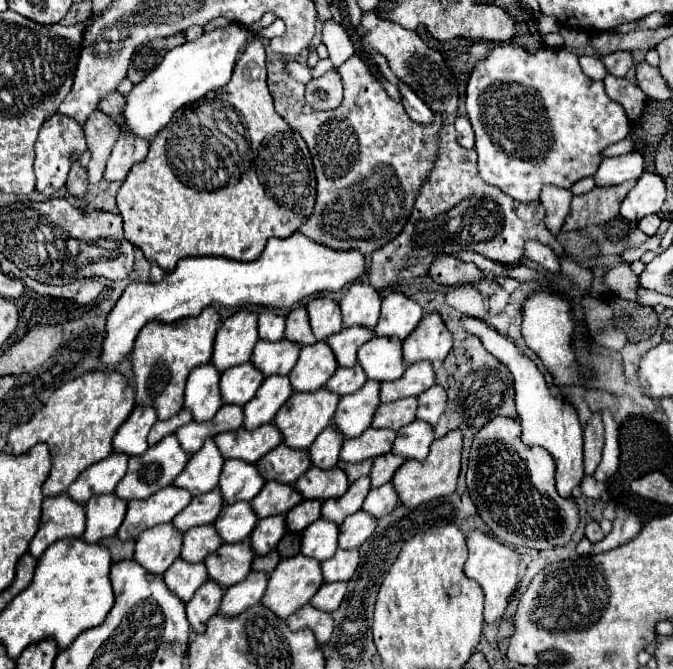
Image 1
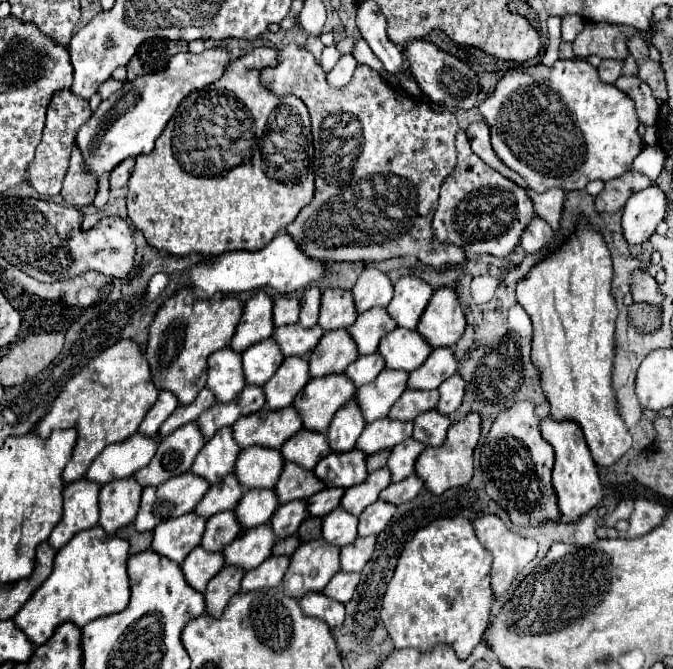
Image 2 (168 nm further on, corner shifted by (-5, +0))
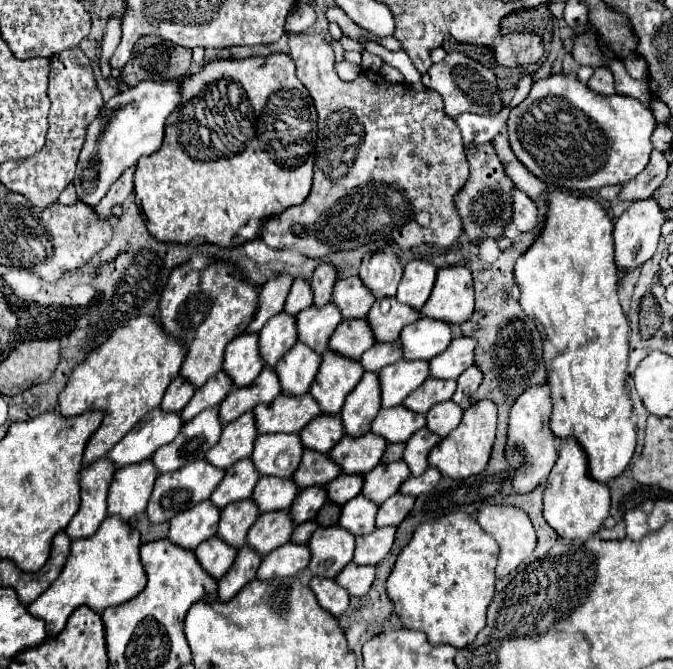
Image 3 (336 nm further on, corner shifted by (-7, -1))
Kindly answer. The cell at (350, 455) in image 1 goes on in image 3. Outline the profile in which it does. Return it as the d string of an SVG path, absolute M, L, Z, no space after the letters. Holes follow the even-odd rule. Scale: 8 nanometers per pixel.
M390 407L390 409L380 409L376 419L372 421L372 433L386 439L388 443L404 443L408 441L418 429L422 429L424 415L408 411L406 407Z

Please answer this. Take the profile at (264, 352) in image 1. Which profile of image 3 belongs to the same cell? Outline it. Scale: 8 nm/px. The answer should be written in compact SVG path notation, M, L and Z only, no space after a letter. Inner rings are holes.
M332 303L324 305L322 309L318 307L308 307L304 311L300 311L300 315L296 315L296 329L298 329L298 341L302 341L304 345L308 345L312 351L316 353L324 353L328 347L328 339L332 335L332 331L338 327L340 323L340 311L336 311L336 307L332 307Z

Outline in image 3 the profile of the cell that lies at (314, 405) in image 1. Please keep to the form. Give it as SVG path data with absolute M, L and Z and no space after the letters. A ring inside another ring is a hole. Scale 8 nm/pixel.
M332 351L322 353L322 365L320 371L310 387L310 395L320 405L322 415L338 415L346 395L358 385L362 379L364 369L360 369L360 363L348 363L348 359L336 359Z

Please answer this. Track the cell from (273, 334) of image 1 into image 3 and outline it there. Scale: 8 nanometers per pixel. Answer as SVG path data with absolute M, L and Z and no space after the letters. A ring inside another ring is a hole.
M296 279L292 283L292 289L290 289L290 295L286 299L286 305L284 305L284 311L288 315L298 315L302 309L310 307L312 305L312 291L308 287L308 283L304 279Z

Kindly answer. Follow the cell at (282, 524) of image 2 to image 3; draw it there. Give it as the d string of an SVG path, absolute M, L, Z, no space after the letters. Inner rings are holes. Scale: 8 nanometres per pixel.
M306 487L304 491L300 491L288 509L294 525L312 521L324 503L326 503L324 487Z

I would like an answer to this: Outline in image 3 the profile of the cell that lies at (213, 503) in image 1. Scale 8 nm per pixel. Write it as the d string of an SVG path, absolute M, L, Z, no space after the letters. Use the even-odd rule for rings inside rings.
M242 459L240 463L234 463L234 467L230 467L226 471L224 479L214 489L210 501L218 509L224 509L228 503L250 499L252 489L254 489L258 479L260 479L260 475L256 475L256 469L252 467L252 461L250 459Z

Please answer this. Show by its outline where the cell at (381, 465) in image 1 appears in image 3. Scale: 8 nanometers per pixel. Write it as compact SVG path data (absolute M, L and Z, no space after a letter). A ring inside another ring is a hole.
M426 427L416 431L416 435L412 435L412 439L406 441L406 449L404 449L404 457L402 461L410 467L410 473L416 477L416 475L422 475L428 467L428 453L434 445L438 445L438 437L432 435Z

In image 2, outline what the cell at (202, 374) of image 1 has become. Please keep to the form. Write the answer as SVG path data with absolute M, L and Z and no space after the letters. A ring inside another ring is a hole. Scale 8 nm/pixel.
M228 346L214 352L208 360L208 388L214 392L218 402L230 402L244 388L242 378L242 354Z

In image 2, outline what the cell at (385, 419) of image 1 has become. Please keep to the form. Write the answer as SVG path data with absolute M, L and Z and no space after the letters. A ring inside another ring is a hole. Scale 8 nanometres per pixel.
M406 390L398 398L398 402L392 406L388 418L408 422L408 420L414 420L418 414L436 408L436 404L438 404L438 390L430 390L430 392L426 392L426 390Z

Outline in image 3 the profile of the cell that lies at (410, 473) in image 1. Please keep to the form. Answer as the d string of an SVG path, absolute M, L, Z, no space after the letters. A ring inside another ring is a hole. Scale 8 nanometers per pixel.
M488 399L478 401L476 405L470 405L464 411L460 425L430 451L428 465L438 469L444 477L450 479L464 479L464 477L478 475L486 469L494 435L496 435L496 405Z

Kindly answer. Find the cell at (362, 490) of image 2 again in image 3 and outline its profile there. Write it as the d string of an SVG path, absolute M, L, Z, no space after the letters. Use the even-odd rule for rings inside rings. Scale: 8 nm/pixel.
M404 461L380 463L368 475L364 475L362 495L376 505L382 505L388 497L398 493L400 483L410 475L408 465Z

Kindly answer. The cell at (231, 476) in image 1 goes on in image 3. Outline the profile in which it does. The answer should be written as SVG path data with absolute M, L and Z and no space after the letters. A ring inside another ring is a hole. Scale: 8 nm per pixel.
M260 435L254 443L254 451L252 451L250 459L260 475L276 475L276 477L288 479L292 475L292 471L296 471L302 451L304 451L304 447L300 447L298 435Z

